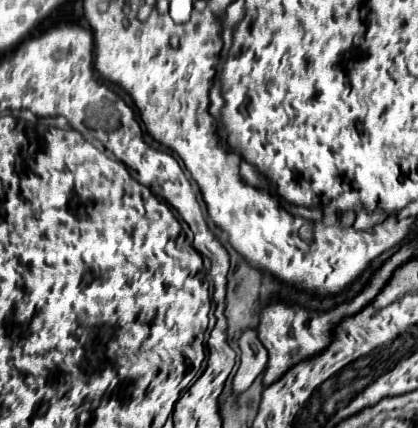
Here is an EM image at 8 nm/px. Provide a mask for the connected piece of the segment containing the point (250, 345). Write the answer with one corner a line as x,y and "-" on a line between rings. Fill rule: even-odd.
246,328
240,334
238,348
240,348
240,366
234,376
234,390
244,392
254,382
254,378
264,370
268,362
268,352
256,338
256,330
252,328

